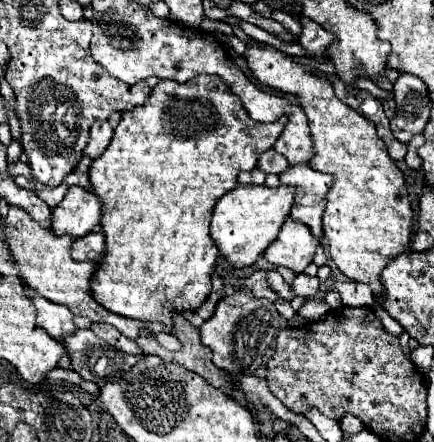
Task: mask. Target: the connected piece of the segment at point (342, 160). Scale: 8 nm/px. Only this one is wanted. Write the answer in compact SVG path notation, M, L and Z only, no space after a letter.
M250 44L244 58L254 78L262 84L298 96L308 116L316 150L316 158L312 158L310 166L336 176L326 196L328 204L322 216L330 258L342 274L354 282L368 284L372 294L380 296L384 292L380 272L392 258L408 252L414 234L414 212L402 170L388 156L374 122L340 102L324 74L314 74L312 68L292 62L272 46L260 48Z

